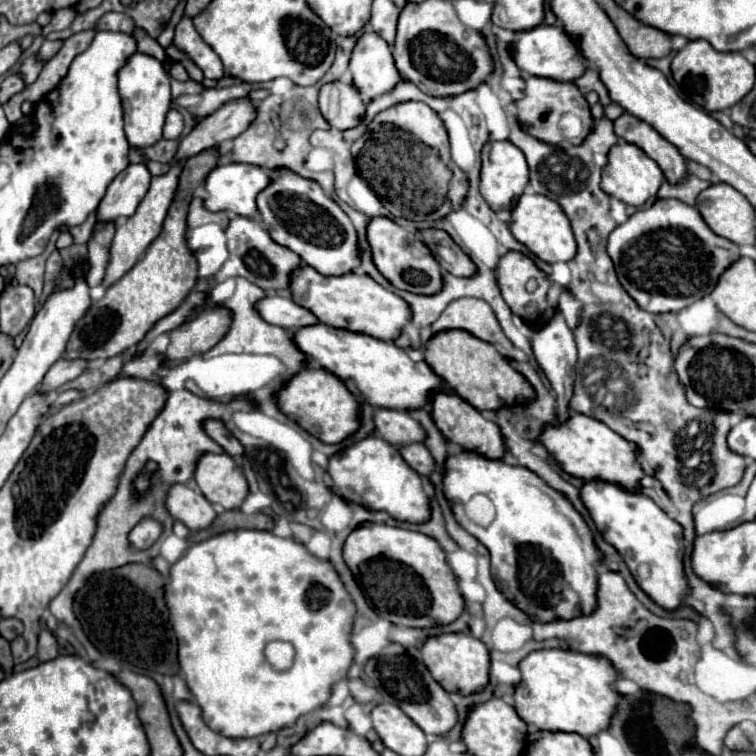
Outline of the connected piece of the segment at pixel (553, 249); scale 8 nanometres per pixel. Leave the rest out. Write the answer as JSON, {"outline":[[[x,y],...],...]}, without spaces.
{"outline":[[[523,193],[517,201],[517,205],[511,209],[509,231],[513,233],[513,237],[519,243],[523,243],[533,255],[537,255],[545,263],[569,261],[577,253],[577,243],[575,243],[569,219],[565,217],[563,209],[555,201],[547,199],[545,195]]]}

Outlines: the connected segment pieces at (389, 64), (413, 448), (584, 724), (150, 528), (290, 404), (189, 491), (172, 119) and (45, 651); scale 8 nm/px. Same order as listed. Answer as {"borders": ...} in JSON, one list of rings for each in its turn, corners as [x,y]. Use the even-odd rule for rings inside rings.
{"borders":[[[[363,33],[353,49],[353,55],[351,55],[351,63],[349,63],[349,71],[353,73],[353,83],[355,87],[367,95],[369,99],[375,97],[375,95],[381,95],[381,93],[387,93],[391,91],[397,81],[401,79],[401,75],[397,73],[395,69],[395,63],[393,63],[393,55],[391,55],[391,47],[377,35],[377,33]]],[[[409,443],[405,447],[399,447],[401,457],[405,459],[405,463],[417,471],[421,477],[427,477],[433,469],[433,459],[427,451],[427,447],[423,443]]],[[[539,649],[523,659],[523,681],[515,687],[515,711],[529,729],[571,731],[581,737],[597,735],[607,729],[617,705],[611,683],[617,671],[605,657],[573,653],[569,649]]],[[[141,519],[137,523],[137,527],[131,531],[129,541],[137,549],[147,549],[147,547],[151,547],[157,541],[159,535],[161,535],[161,525],[157,521],[153,521],[153,519]]],[[[303,367],[297,375],[289,379],[287,385],[283,385],[277,391],[275,397],[277,397],[277,407],[281,409],[283,415],[287,415],[309,435],[317,437],[323,443],[341,443],[359,427],[359,417],[357,417],[359,401],[349,393],[349,389],[341,383],[341,379],[337,379],[325,369]]],[[[175,483],[167,491],[165,507],[175,521],[181,521],[191,531],[205,529],[215,519],[211,503],[189,485]]],[[[171,109],[167,115],[167,139],[177,139],[183,131],[183,117],[179,111]]],[[[41,629],[41,633],[39,633],[39,649],[37,649],[39,661],[53,661],[57,655],[59,655],[57,639],[47,629]]]]}

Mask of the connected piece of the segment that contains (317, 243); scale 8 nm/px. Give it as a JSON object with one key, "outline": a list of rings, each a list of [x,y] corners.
{"outline":[[[285,167],[273,169],[271,183],[257,197],[257,209],[271,239],[297,253],[321,275],[343,275],[359,265],[357,233],[353,223],[315,181]]]}

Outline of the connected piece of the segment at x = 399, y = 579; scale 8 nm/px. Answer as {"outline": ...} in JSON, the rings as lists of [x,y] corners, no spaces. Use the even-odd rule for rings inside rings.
{"outline":[[[363,523],[349,533],[343,545],[343,559],[349,565],[355,581],[363,587],[369,607],[379,617],[395,625],[423,629],[433,625],[447,625],[463,611],[463,597],[457,589],[455,575],[445,561],[443,549],[435,539],[429,539],[423,533],[401,527]]]}

